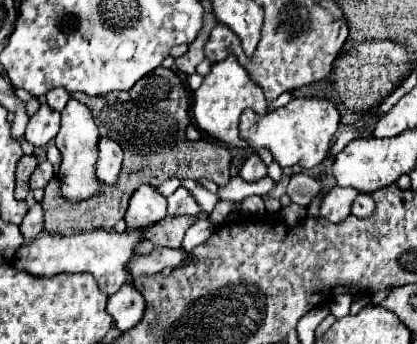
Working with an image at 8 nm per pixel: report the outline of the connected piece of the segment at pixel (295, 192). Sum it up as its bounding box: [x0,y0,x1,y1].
[287,172,323,206]

